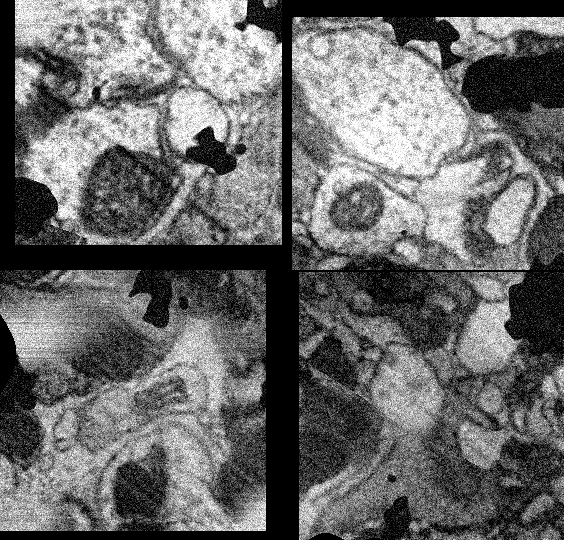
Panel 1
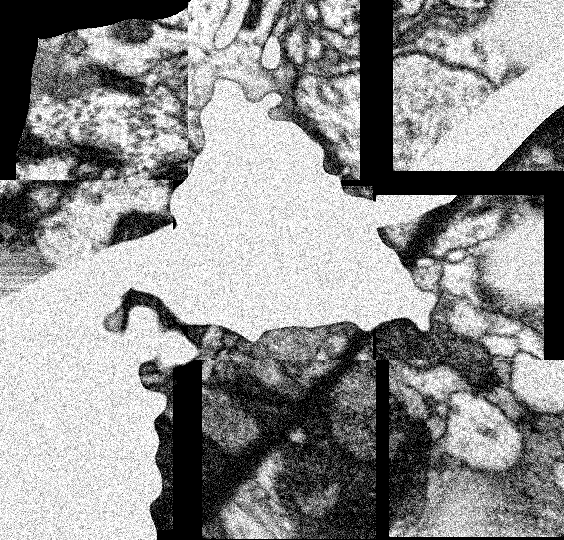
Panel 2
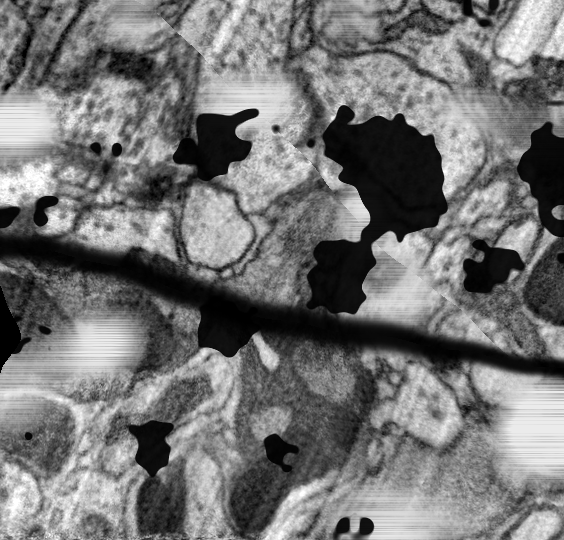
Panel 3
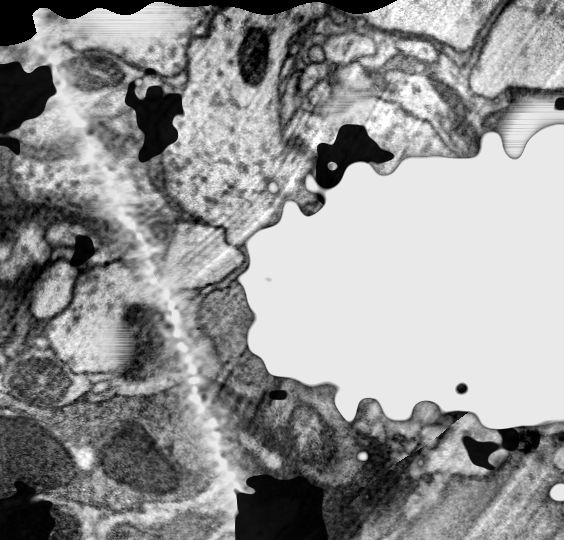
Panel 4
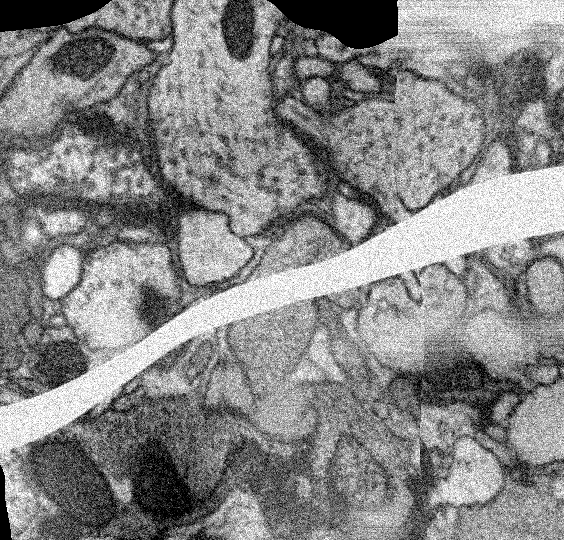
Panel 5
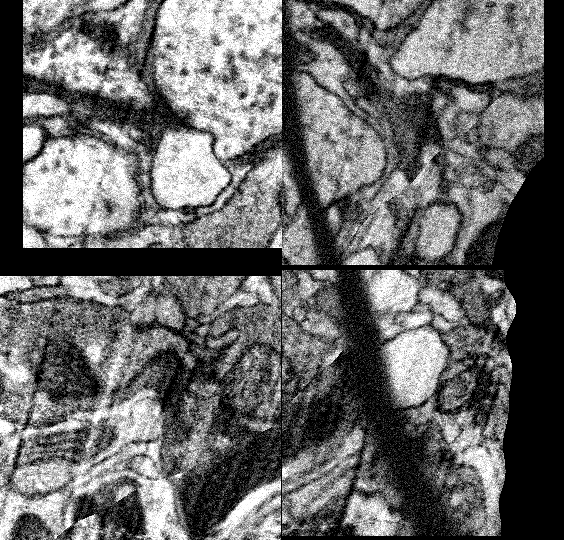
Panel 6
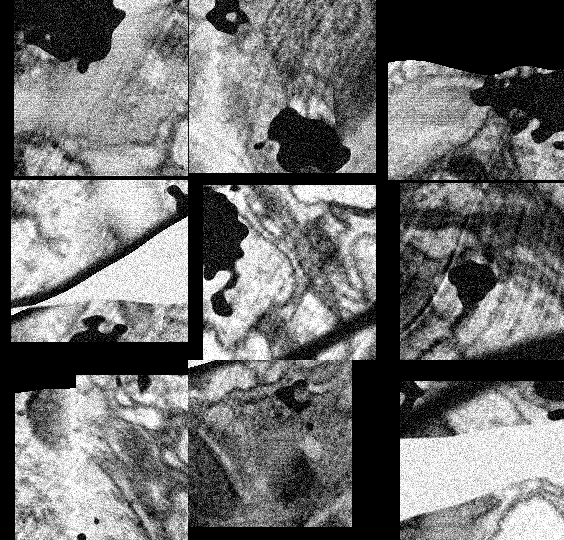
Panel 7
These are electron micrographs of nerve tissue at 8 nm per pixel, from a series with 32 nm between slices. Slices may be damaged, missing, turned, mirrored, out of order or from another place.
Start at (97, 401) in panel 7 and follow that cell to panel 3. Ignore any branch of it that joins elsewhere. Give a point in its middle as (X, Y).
(301, 36)

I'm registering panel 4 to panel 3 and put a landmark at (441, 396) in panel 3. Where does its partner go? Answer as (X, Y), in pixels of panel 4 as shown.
(488, 434)

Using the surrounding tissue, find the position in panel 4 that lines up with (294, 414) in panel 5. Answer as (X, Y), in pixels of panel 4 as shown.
(256, 374)

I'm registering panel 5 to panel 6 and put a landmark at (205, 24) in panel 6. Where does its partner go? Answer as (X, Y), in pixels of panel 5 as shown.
(195, 105)

